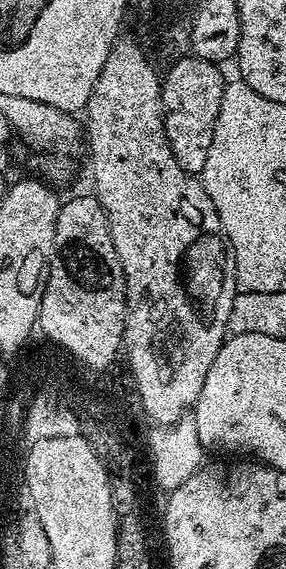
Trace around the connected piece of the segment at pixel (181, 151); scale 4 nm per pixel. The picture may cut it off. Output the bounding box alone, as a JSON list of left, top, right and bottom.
[160,55,226,175]

